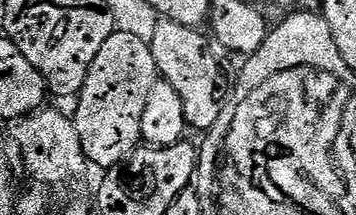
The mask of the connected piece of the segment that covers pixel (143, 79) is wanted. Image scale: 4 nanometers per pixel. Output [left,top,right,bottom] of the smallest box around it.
[74,31,160,171]

